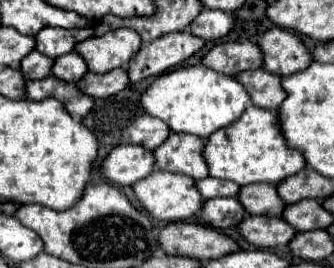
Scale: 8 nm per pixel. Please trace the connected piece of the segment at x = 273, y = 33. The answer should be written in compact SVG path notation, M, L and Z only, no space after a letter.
M267 30L259 38L259 46L265 54L265 70L279 76L291 76L295 72L301 72L313 62L313 56L299 38L299 34L289 30Z

